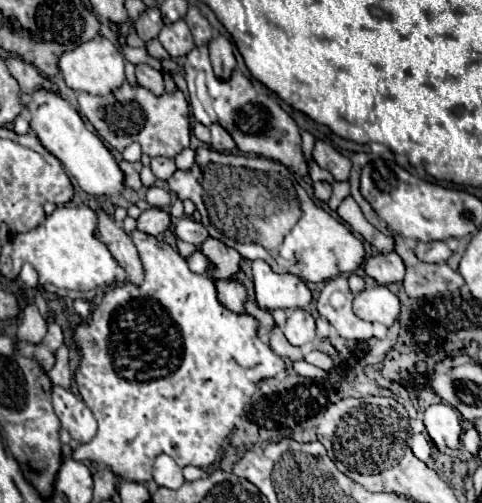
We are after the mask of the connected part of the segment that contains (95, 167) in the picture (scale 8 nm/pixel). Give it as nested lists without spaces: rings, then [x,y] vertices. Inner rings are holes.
[[[35,90],[27,100],[27,110],[31,114],[31,128],[37,132],[41,144],[59,158],[67,174],[73,176],[87,194],[115,196],[127,188],[125,176],[111,152],[105,148],[101,138],[85,126],[77,110],[65,98],[49,90]]]

